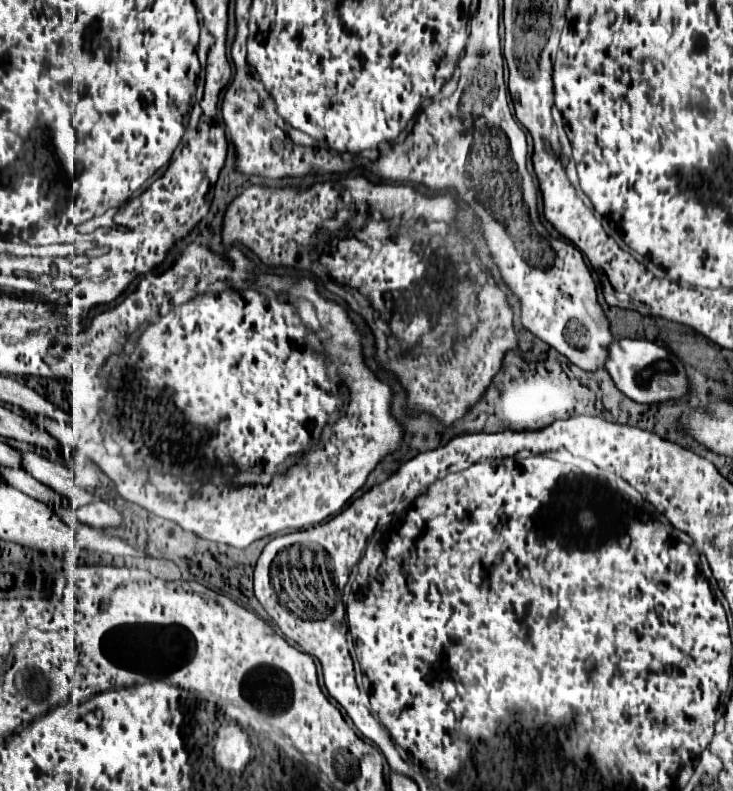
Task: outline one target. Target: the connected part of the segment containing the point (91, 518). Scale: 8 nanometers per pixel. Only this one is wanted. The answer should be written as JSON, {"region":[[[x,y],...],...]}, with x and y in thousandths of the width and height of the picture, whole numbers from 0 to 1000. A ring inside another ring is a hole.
{"region":[[[128,633],[123,638],[112,638],[112,641],[101,643],[101,654],[131,669],[158,666],[166,659],[166,651],[142,633]]]}

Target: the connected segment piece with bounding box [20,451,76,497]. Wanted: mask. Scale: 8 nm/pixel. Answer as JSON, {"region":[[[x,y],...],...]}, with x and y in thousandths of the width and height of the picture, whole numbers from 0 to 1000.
{"region":[[[27,570],[27,580],[30,580],[33,595],[44,598],[44,603],[49,603],[55,611],[65,613],[68,618],[74,618],[90,628],[95,628],[104,621],[101,595],[95,590],[68,583],[46,570]]]}

